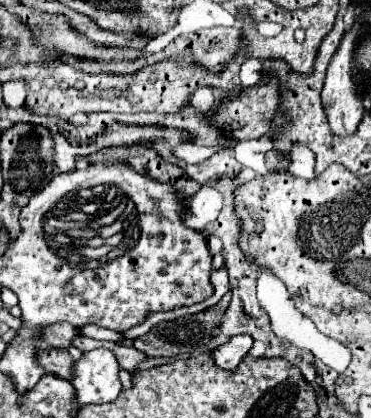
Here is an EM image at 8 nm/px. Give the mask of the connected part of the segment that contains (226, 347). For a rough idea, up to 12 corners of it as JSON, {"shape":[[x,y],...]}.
{"shape":[[233,336],[215,348],[217,368],[233,370],[251,350],[253,338]]}

